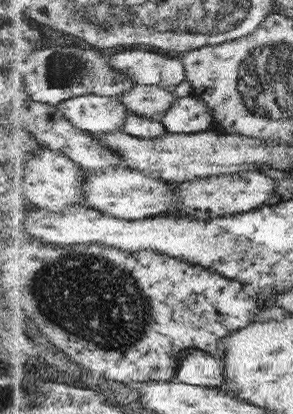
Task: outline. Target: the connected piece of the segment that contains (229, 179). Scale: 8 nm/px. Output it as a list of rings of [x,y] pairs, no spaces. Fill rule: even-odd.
[[[247,171],[232,175],[197,178],[179,185],[179,207],[177,210],[186,212],[197,219],[215,219],[225,215],[246,213],[261,208],[273,200],[277,194],[275,179],[261,171]]]

